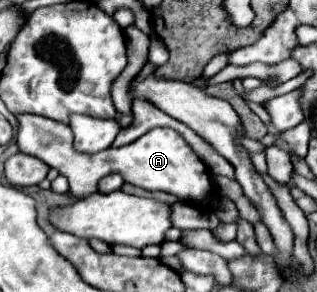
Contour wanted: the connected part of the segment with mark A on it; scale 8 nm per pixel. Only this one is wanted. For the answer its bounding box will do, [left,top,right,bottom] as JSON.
[16,115,214,207]

